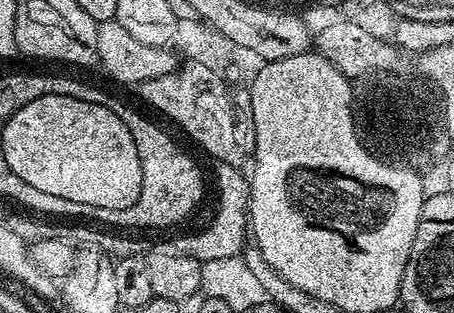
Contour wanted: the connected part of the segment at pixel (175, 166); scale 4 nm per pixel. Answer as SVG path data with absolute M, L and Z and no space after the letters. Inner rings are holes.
M75 77L75 98L105 105L117 113L133 136L137 157L141 160L142 191L134 205L123 209L110 226L121 229L161 229L181 222L203 199L203 177L196 161L159 125L135 108L110 95L109 92Z

